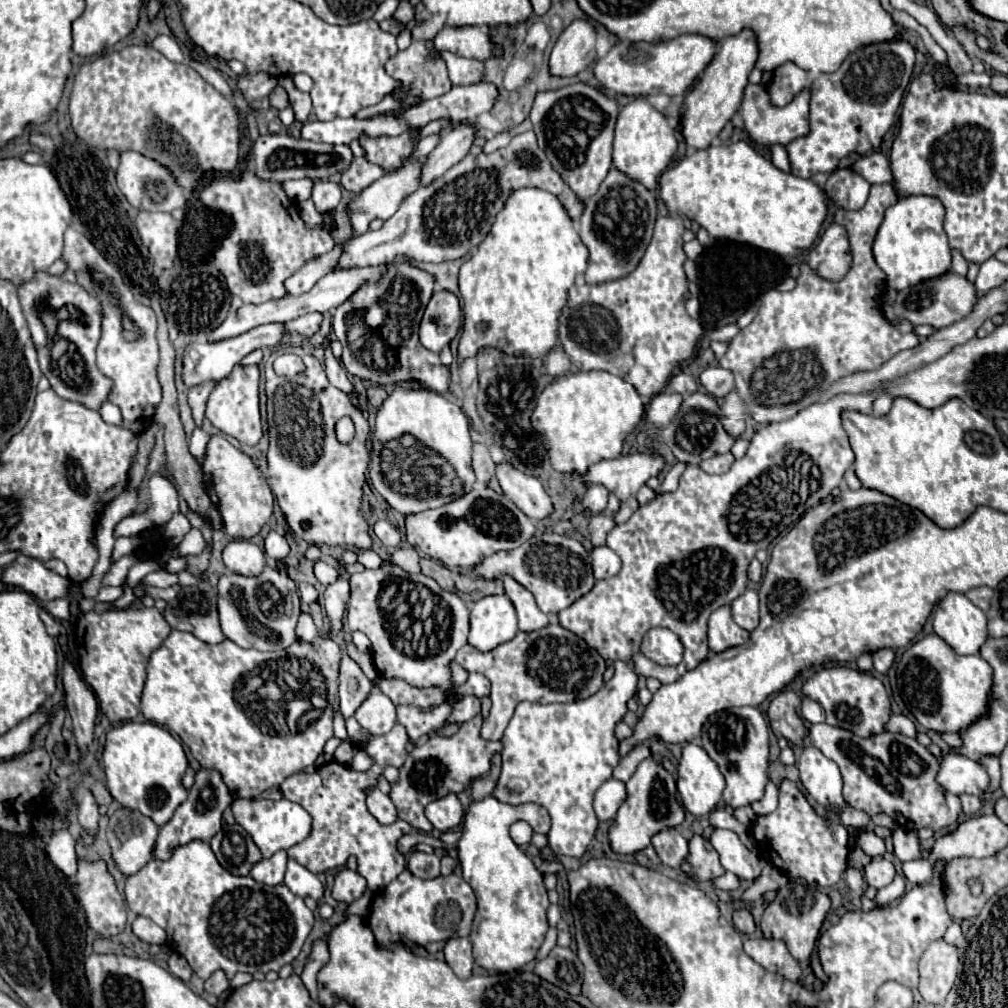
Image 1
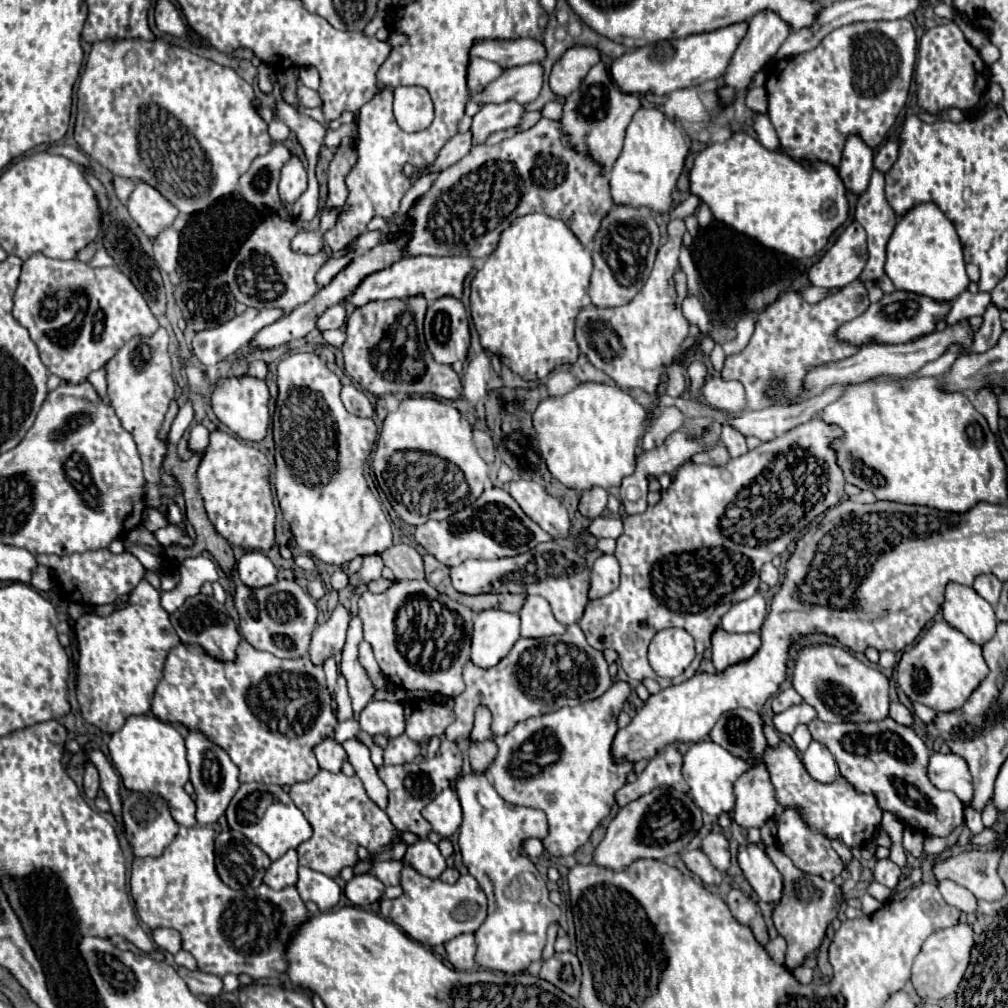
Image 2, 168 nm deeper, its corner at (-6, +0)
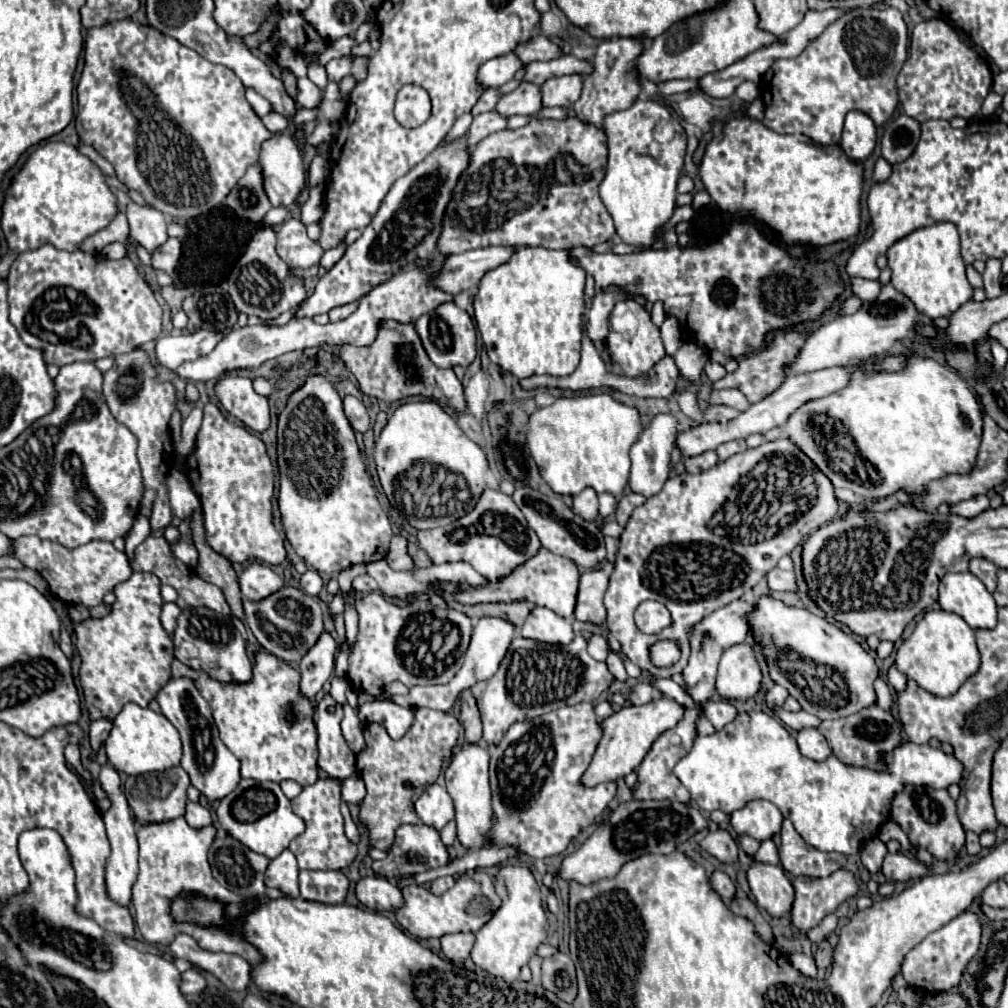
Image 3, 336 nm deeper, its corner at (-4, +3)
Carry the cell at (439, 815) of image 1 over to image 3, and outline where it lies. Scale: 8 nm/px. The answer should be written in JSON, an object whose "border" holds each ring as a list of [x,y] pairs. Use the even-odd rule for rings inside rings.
{"border":[[[430,784],[426,792],[414,802],[414,806],[418,818],[436,830],[442,830],[454,818],[454,804],[450,794],[440,784]]]}

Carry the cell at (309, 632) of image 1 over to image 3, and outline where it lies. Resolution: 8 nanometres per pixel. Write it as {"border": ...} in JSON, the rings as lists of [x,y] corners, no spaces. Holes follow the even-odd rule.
{"border":[[[324,694],[324,698],[316,706],[316,726],[318,726],[318,766],[330,778],[346,780],[356,774],[354,752],[348,748],[342,732],[340,732],[342,708],[340,704]]]}

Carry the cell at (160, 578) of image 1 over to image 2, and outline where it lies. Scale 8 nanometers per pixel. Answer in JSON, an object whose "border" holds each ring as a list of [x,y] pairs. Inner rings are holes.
{"border":[[[108,549],[94,551],[88,555],[68,555],[68,557],[50,555],[44,559],[44,563],[54,571],[54,577],[60,583],[62,591],[72,593],[68,595],[68,599],[80,605],[114,603],[116,597],[132,593],[136,585],[146,577],[146,569],[142,567],[142,563],[128,551],[120,555],[114,555]]]}

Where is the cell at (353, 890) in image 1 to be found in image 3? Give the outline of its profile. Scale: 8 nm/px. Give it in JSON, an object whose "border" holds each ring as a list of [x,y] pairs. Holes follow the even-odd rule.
{"border":[[[378,876],[362,878],[356,884],[356,896],[366,908],[370,908],[374,912],[392,912],[392,910],[404,906],[400,888],[396,884],[392,884],[390,880],[378,878]]]}

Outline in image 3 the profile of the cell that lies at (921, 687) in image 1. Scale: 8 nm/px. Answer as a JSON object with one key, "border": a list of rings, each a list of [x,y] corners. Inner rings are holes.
{"border":[[[928,610],[916,624],[910,638],[902,642],[896,650],[896,666],[908,678],[914,678],[922,688],[934,692],[936,696],[952,696],[976,670],[980,664],[974,630],[954,612]]]}

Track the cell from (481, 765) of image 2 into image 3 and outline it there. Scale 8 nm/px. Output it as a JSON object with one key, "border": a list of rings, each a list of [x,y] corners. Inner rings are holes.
{"border":[[[466,688],[460,694],[460,722],[466,730],[466,742],[480,742],[482,740],[482,720],[476,706],[472,692]]]}

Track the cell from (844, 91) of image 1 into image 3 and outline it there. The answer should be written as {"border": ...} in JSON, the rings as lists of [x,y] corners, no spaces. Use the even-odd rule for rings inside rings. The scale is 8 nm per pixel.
{"border":[[[856,8],[834,20],[820,36],[816,36],[796,58],[778,58],[760,80],[764,100],[764,124],[778,134],[804,134],[818,144],[836,144],[842,134],[844,116],[850,110],[866,112],[876,126],[890,120],[898,106],[894,92],[894,76],[902,68],[908,54],[908,30],[896,8]]]}

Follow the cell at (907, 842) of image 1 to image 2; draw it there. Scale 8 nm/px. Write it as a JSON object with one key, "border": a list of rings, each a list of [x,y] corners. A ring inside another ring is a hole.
{"border":[[[972,849],[942,859],[940,863],[932,865],[932,873],[938,881],[950,879],[968,891],[974,893],[976,899],[996,901],[1002,899],[1006,889],[1002,879],[996,873],[998,861],[1004,849]]]}

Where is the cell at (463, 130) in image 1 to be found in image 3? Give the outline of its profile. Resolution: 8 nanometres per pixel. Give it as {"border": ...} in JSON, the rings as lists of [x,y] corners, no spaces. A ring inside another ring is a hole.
{"border":[[[526,80],[516,90],[502,96],[502,100],[496,106],[496,110],[502,112],[502,116],[514,116],[514,114],[536,116],[540,108],[542,108],[540,86]]]}

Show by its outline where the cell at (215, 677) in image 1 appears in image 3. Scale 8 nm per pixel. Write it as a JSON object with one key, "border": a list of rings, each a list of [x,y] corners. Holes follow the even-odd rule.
{"border":[[[268,652],[254,654],[254,678],[246,684],[218,684],[218,680],[210,680],[210,676],[202,676],[202,672],[194,672],[192,668],[186,668],[186,664],[174,660],[172,662],[172,676],[190,676],[196,684],[202,696],[206,696],[214,720],[220,730],[220,738],[226,744],[226,748],[242,762],[242,778],[252,780],[296,780],[302,786],[314,784],[318,780],[318,748],[316,748],[316,726],[314,726],[314,704],[310,700],[302,700],[298,696],[298,670],[290,668],[276,656]]]}

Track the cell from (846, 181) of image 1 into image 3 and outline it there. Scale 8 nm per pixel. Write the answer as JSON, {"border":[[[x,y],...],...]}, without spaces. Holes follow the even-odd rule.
{"border":[[[850,110],[846,114],[844,132],[842,132],[842,150],[852,160],[866,160],[876,146],[876,124],[874,120],[860,112]]]}

